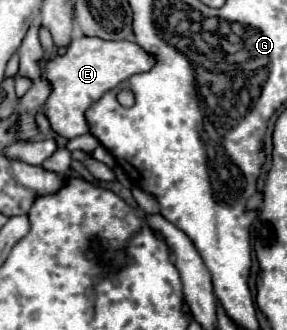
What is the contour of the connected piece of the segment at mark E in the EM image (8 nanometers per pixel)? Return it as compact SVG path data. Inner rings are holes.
M77 38L71 40L67 52L47 64L47 80L53 84L51 98L47 100L45 114L53 126L53 130L65 138L77 138L89 132L89 124L85 120L87 108L97 102L105 92L113 90L123 80L131 78L139 72L149 72L155 66L157 58L145 52L137 42L119 40L107 42L101 38Z

